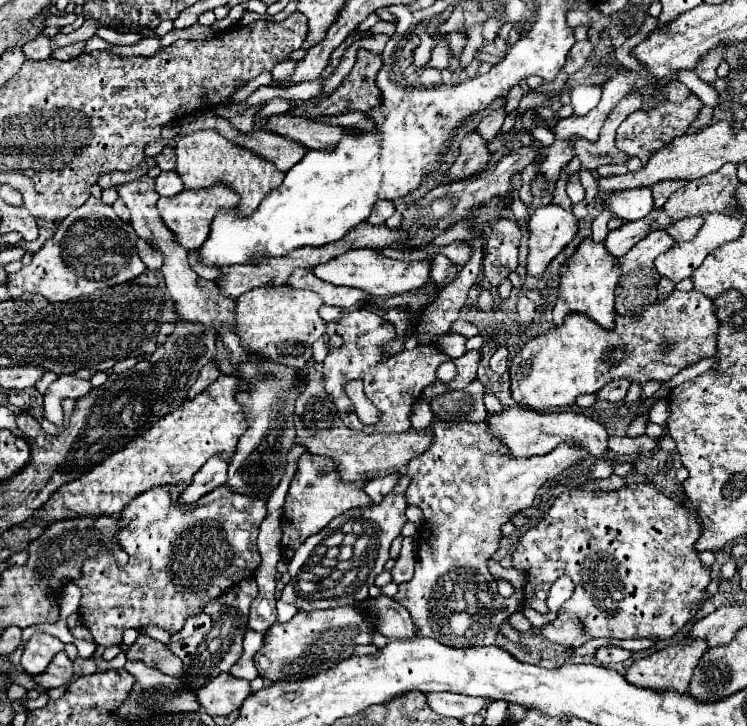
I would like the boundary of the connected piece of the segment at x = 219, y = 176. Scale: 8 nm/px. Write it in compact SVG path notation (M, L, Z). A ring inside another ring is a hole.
M216 130L190 132L188 136L184 136L178 142L178 146L174 150L176 150L176 158L178 158L176 172L180 174L186 188L208 188L216 180L228 182L242 196L242 202L238 204L238 208L246 216L250 216L250 212L254 212L254 208L262 202L266 192L270 192L272 188L278 188L282 184L284 174L274 166L274 162L262 158L260 154L256 154L244 146L234 144L232 140L224 138Z

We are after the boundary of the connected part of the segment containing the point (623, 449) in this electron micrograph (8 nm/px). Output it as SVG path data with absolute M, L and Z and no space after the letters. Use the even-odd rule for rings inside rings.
M614 436L608 440L608 448L622 456L622 454L636 454L640 450L654 450L654 446L658 444L658 440L648 438L648 436L640 436L640 438L622 438L622 436Z

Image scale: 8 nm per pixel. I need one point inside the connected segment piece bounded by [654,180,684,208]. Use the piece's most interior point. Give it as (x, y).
(661, 191)

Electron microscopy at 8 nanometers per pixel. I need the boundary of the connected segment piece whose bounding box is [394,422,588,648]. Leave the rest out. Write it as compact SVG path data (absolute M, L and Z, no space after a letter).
M436 422L432 424L432 432L432 446L422 456L414 458L406 472L410 476L406 500L424 512L424 524L418 536L414 578L398 584L398 594L394 598L408 608L414 620L418 620L420 636L428 636L456 648L466 648L470 644L494 644L500 632L500 622L514 614L522 604L520 594L512 594L510 598L500 596L496 592L496 580L486 568L486 560L498 550L502 536L500 528L512 514L532 504L542 484L552 482L566 468L586 460L588 452L574 446L558 446L546 456L516 458L506 446L492 440L490 426L486 422Z

